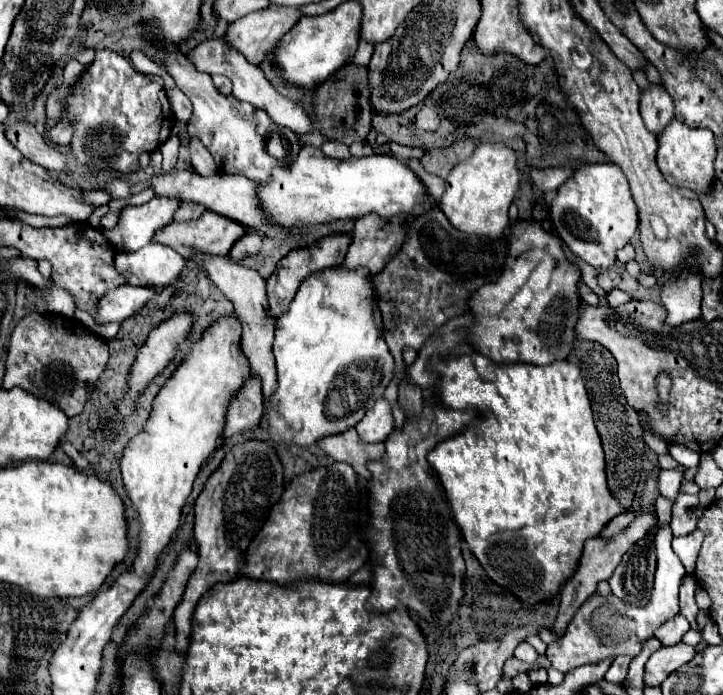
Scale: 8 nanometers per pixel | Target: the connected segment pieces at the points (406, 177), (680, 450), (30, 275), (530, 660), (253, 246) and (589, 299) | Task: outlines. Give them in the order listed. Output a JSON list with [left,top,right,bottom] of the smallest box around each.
[[260,147,426,227],[670,443,700,469],[10,259,48,287],[514,641,538,665],[230,233,262,261],[578,281,600,303]]

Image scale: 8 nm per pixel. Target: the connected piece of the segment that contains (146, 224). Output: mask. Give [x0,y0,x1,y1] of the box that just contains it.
[104,197,176,251]

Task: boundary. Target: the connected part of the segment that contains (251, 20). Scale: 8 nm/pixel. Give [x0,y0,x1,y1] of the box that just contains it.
[226,5,304,65]

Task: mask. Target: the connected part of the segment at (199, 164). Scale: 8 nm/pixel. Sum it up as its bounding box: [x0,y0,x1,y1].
[190,139,218,177]

